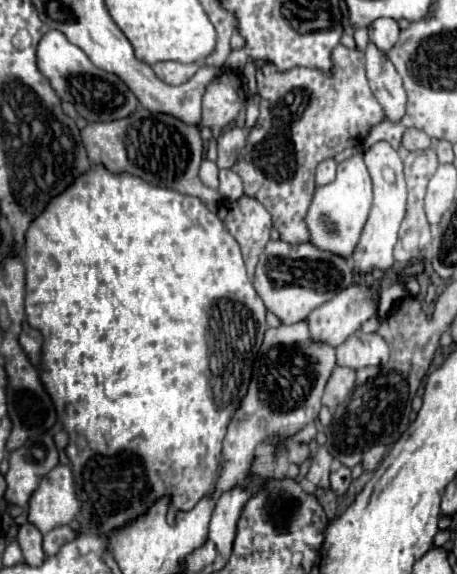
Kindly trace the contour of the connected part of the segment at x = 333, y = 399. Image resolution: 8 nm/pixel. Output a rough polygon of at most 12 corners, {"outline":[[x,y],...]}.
{"outline":[[335,366],[323,406],[331,412],[347,398],[355,372]]}

